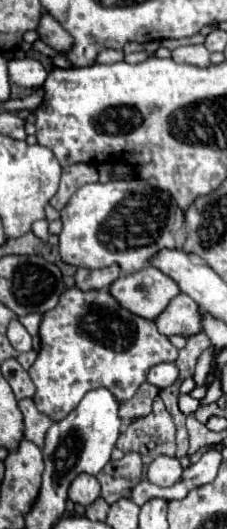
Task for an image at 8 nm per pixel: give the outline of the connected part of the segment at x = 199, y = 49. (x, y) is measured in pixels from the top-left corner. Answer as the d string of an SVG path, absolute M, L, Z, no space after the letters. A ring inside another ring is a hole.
M204 45L178 47L172 51L172 59L176 63L186 63L186 65L196 65L196 67L208 67L210 65L210 53L206 51Z

